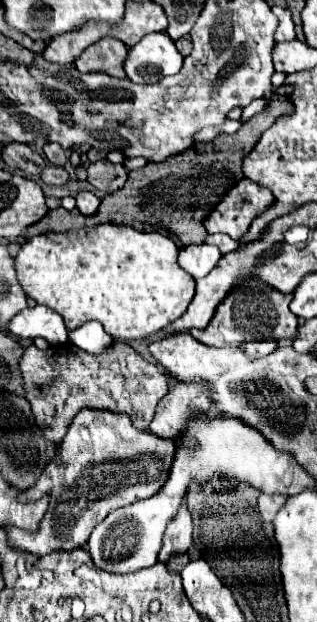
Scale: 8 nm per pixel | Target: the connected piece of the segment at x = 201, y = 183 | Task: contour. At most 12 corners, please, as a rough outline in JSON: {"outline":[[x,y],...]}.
{"outline":[[286,95],[234,135],[130,171],[90,217],[58,207],[28,227],[130,225],[204,243],[206,217],[244,179],[242,159]]}

